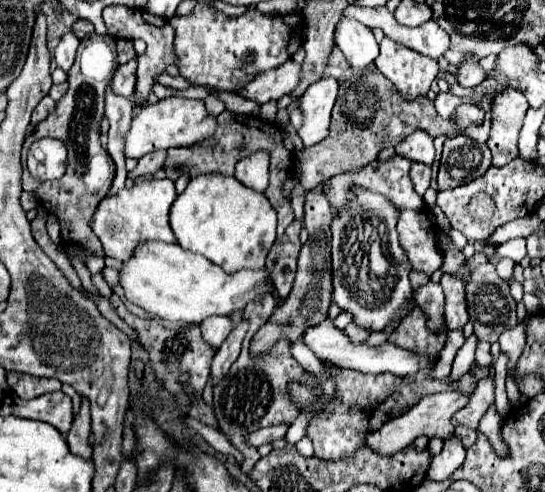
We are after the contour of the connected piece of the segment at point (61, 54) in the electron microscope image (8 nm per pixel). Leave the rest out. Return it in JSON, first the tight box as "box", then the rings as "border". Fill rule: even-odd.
{"box":[55,32,79,72],"border":[[[67,32],[59,46],[55,48],[55,62],[57,62],[57,68],[61,68],[63,72],[69,72],[69,68],[73,66],[73,60],[75,60],[75,50],[79,46],[79,40],[75,38],[73,32]]]}

